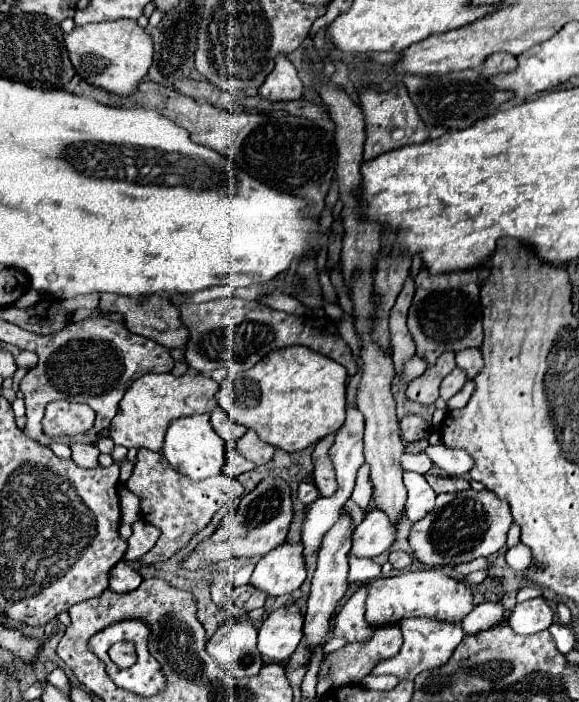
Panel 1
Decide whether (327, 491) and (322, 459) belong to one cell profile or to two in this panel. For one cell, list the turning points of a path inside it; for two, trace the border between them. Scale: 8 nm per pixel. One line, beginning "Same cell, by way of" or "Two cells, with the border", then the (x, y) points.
Same cell, by way of (320, 482)

